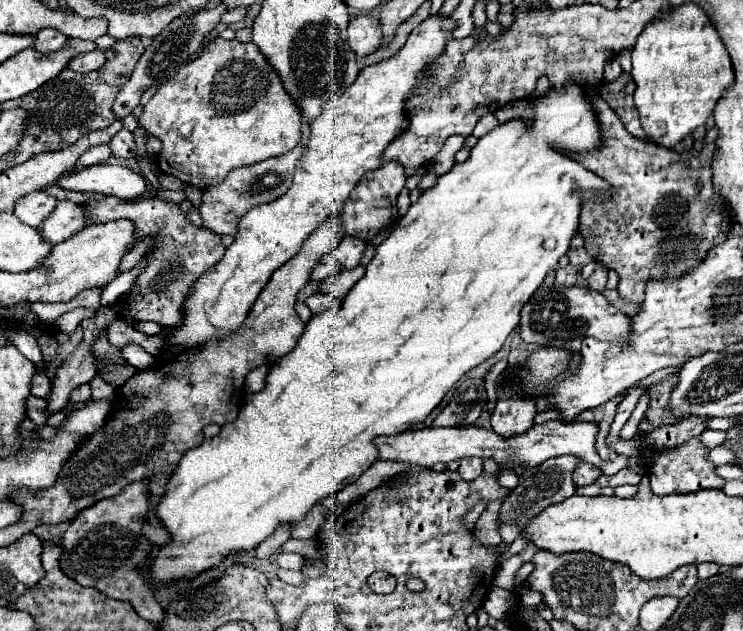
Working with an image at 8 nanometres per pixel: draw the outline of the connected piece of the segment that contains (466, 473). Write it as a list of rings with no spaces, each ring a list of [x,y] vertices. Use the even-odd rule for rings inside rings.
[[[470,457],[470,459],[460,461],[458,473],[460,473],[460,477],[464,477],[464,479],[474,479],[474,477],[482,475],[482,467],[484,467],[484,461],[482,461],[482,459]]]

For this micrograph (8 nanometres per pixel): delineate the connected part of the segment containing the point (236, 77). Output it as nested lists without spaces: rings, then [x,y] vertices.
[[[222,37],[212,39],[198,59],[180,67],[178,73],[144,105],[140,117],[140,127],[146,135],[162,141],[162,151],[158,155],[162,173],[174,175],[198,189],[218,185],[236,167],[254,165],[292,151],[300,143],[300,125],[300,111],[286,95],[278,73],[274,73],[260,49],[254,43],[240,43],[236,39],[224,41]]]

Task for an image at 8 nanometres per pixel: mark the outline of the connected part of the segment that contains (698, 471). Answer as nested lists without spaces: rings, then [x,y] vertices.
[[[692,437],[688,441],[684,441],[682,445],[666,451],[666,453],[656,453],[656,449],[644,445],[642,447],[644,455],[652,459],[652,463],[648,465],[648,477],[650,477],[650,489],[656,495],[668,495],[668,493],[692,493],[692,491],[700,491],[700,489],[722,489],[724,487],[724,479],[718,477],[714,473],[716,465],[712,461],[706,459],[708,455],[708,447],[700,441],[700,437]]]

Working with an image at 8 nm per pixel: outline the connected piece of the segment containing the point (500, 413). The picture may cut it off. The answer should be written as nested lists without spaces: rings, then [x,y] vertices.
[[[508,381],[498,387],[498,405],[492,413],[492,429],[502,437],[524,433],[534,423],[532,419],[536,415],[536,401],[526,399],[516,391],[518,389],[514,385],[508,387]]]

